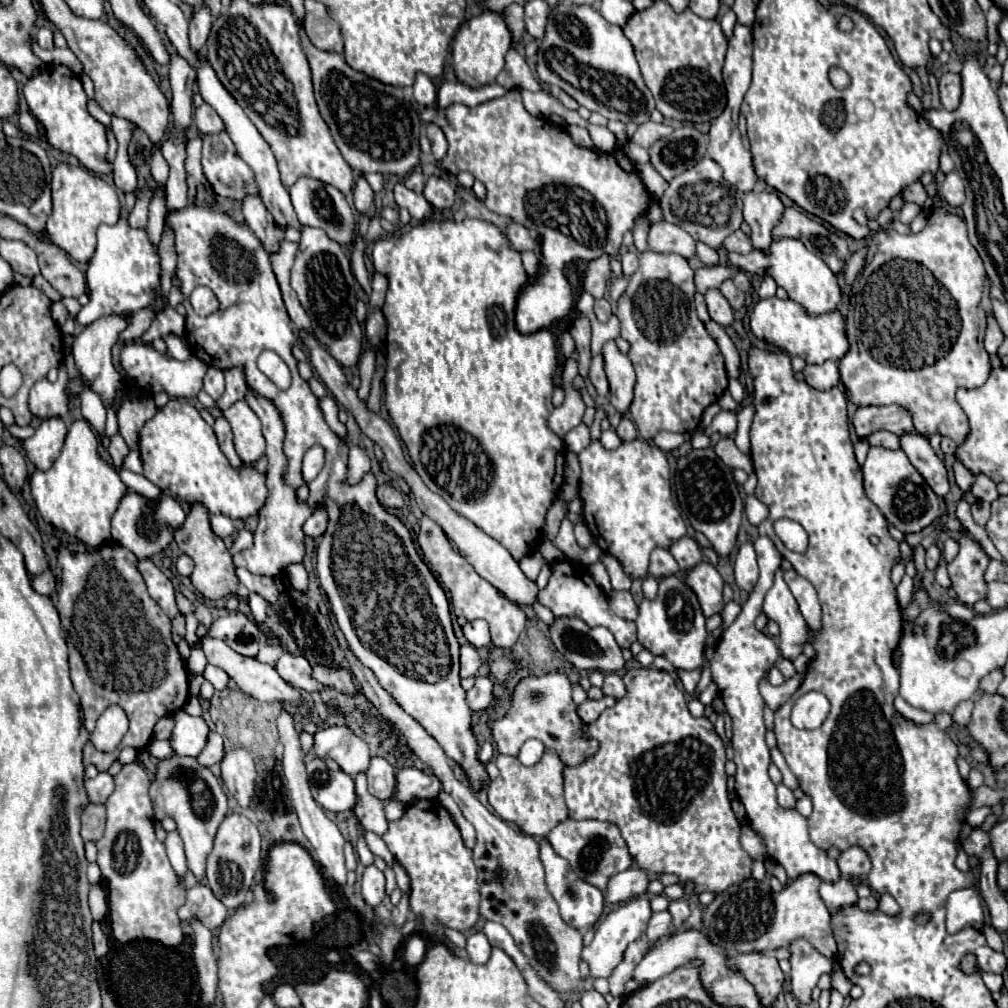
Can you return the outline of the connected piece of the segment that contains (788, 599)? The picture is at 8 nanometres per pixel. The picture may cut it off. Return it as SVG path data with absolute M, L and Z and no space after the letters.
M782 570L776 572L774 586L766 592L764 612L780 626L780 654L788 660L796 660L810 638L810 628L806 626L792 592L782 580Z

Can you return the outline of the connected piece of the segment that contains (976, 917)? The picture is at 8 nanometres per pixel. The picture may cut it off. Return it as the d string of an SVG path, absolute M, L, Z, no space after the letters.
M964 888L950 892L946 900L946 928L950 934L972 926L982 928L984 924L984 912L982 912L982 900L976 888Z

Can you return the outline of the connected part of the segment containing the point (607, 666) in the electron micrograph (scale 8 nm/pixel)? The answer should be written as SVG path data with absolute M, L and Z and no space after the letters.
M556 618L556 622L550 626L550 638L554 646L566 656L568 662L572 662L580 670L600 670L600 672L620 672L624 668L622 650L616 644L612 632L608 628L590 628L578 618Z

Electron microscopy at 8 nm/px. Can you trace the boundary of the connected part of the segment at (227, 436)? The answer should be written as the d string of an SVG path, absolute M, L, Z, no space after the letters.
M218 416L218 418L216 418L214 432L216 432L216 438L218 438L220 450L224 452L224 456L226 456L226 458L228 458L228 462L232 464L232 468L240 470L244 464L242 464L242 460L238 458L238 454L234 452L234 444L232 444L232 430L230 430L230 424L226 422L226 418L224 418L224 416Z

